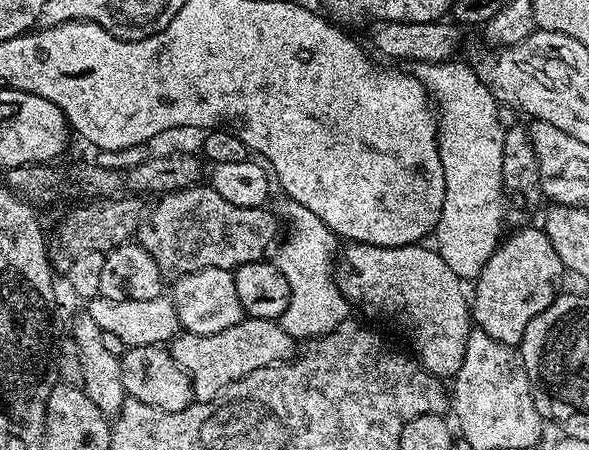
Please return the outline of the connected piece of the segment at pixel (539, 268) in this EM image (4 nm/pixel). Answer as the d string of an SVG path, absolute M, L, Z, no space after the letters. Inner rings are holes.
M520 227L513 237L508 237L499 242L496 250L490 255L490 259L486 263L486 267L482 267L482 271L474 278L474 285L476 285L476 298L473 296L470 301L470 317L474 322L475 328L482 330L486 335L490 335L490 339L494 339L503 345L511 345L513 347L519 346L520 340L526 335L526 327L530 327L530 319L534 319L538 315L542 315L542 311L546 311L546 307L550 307L550 303L554 303L558 296L556 284L560 281L560 276L565 276L566 270L562 259L558 259L558 251L554 251L554 243L550 243L550 239L544 234L543 228L536 227L536 229L524 229L528 227Z

